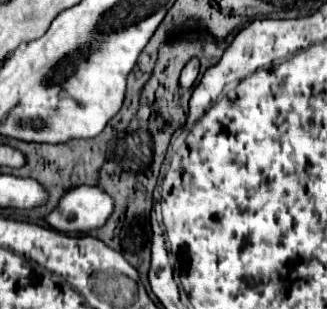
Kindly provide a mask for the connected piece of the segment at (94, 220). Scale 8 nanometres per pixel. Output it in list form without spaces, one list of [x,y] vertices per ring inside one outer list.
[[[96,185],[72,187],[60,197],[58,207],[44,219],[50,227],[62,233],[86,233],[98,229],[112,215],[112,199]]]

